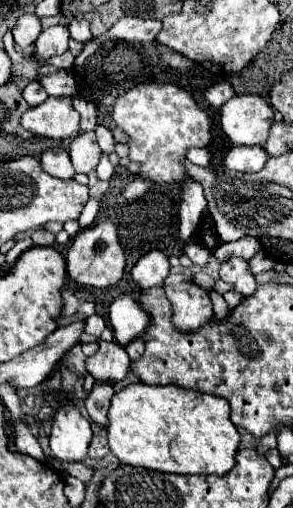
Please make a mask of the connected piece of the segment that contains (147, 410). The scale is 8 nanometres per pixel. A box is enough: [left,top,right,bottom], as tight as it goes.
[109,385,241,475]

